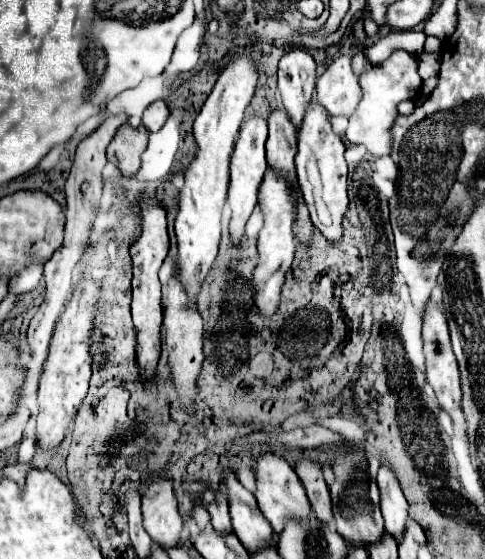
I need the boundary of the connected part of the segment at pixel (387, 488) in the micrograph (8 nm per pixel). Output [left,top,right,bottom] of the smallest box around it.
[377,463,409,539]

